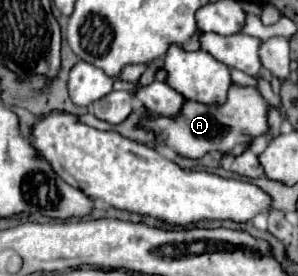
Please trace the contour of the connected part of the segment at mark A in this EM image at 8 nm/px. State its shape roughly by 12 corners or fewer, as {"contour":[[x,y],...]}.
{"contour":[[256,86],[186,100],[138,128],[184,158],[228,154],[270,130]]}

